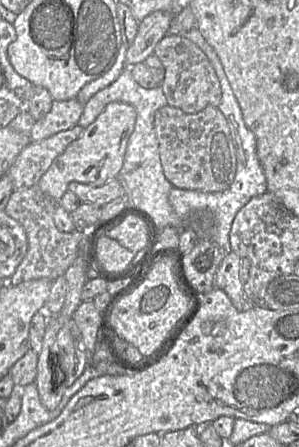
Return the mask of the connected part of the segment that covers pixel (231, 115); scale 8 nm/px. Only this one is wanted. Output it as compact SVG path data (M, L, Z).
M221 62L212 64L220 83L221 102L217 106L225 116L236 153L236 175L226 191L207 193L199 190L172 187L169 202L175 214L183 220L186 228L192 228L199 239L215 241L225 253L232 251L230 246L230 231L238 211L253 197L267 192L266 177L259 162L256 150L256 137L245 125L239 103L233 93Z

